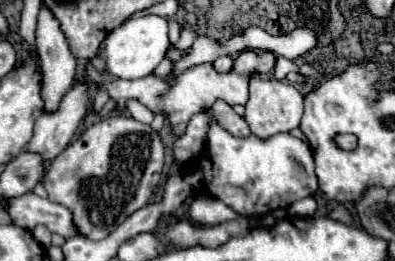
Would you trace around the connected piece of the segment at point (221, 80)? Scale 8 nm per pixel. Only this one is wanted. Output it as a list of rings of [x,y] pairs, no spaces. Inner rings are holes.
[[[245,49],[235,57],[233,69],[229,73],[219,73],[219,71],[215,71],[215,67],[211,63],[201,63],[201,65],[195,65],[195,67],[185,69],[181,73],[169,71],[167,75],[147,75],[139,81],[123,81],[123,79],[117,79],[113,75],[109,75],[109,73],[97,71],[93,67],[93,63],[89,61],[87,67],[85,67],[85,81],[95,85],[99,91],[107,91],[107,95],[115,101],[117,111],[125,111],[127,101],[137,99],[147,109],[151,109],[155,115],[163,113],[169,119],[173,133],[177,137],[181,137],[187,129],[189,119],[195,113],[207,111],[217,99],[223,99],[231,107],[245,105],[249,101],[249,79],[257,73],[271,73],[273,67],[275,67],[273,53]]]

